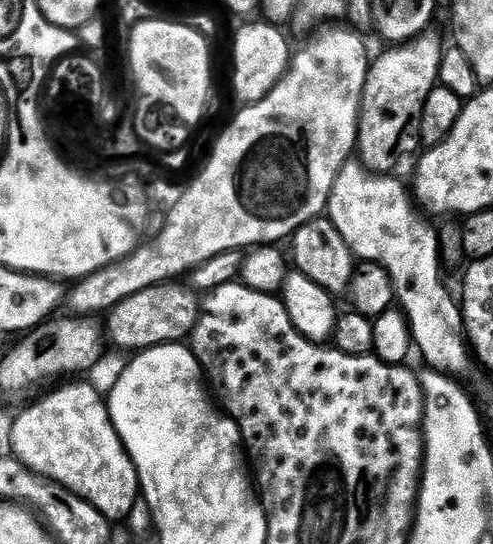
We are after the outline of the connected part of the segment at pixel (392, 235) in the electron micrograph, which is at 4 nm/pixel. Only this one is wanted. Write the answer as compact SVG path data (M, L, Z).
M351 161L345 163L336 177L336 185L332 185L332 193L328 204L328 218L332 225L344 237L351 251L359 260L368 263L378 263L392 277L394 297L397 306L409 323L410 338L416 351L422 354L422 359L427 363L431 372L453 377L458 381L465 381L476 368L476 359L466 337L466 323L462 320L462 309L457 298L450 296L448 288L442 284L442 267L444 259L440 254L440 235L430 223L418 219L414 212L415 204L412 195L390 179L389 174L375 173L363 167L361 162Z

